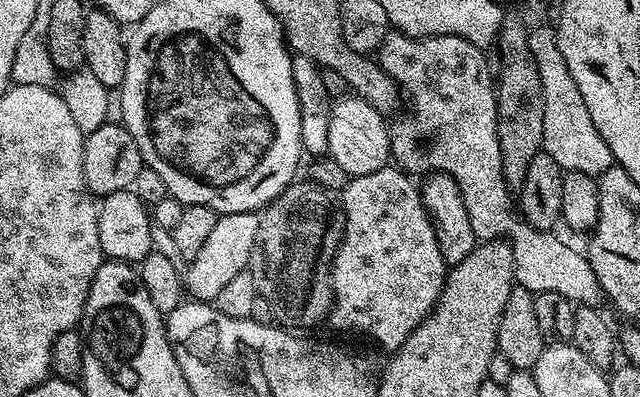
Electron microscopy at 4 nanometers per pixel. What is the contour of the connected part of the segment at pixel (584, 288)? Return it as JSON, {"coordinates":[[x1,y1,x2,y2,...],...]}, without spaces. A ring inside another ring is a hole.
{"coordinates":[[397,30,391,31,381,47,376,52,376,59,378,65,387,72,387,74,394,79,394,83,398,85,399,89,410,99,410,108,414,113,411,116,399,115,398,121,389,125,390,130,390,155,407,173,415,174,414,172,422,172,426,174,438,173,450,176,456,182,456,186,460,190,460,194,464,198,464,210,468,210,468,222,472,222,472,230,475,237,479,241,496,240,499,238,508,238,509,243,514,246,514,278,517,287,527,288,532,293,551,292,552,294,564,294,564,298,568,298,576,306,598,306,603,303,604,297,598,286,598,279,596,278,596,270,592,270,590,265,589,255,577,252,570,244,565,244,560,237,554,236,553,231,545,232,544,230,536,230,532,225,526,223,521,219,519,213,516,211,516,200,510,191,510,187,506,184,504,178,504,170,502,169,502,155,500,154,500,138,498,137,498,97,496,95,495,85,492,83,492,76,486,73,486,60,482,57,483,49,479,45,474,44,470,40,465,40,459,36,408,36,405,32],[438,135,438,141,434,144,434,152,425,152,420,145,414,144,414,140,410,136,434,136]]}

